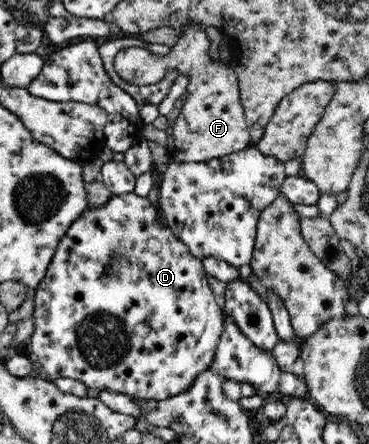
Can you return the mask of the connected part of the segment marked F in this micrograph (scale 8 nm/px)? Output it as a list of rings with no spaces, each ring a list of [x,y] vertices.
[[[189,23],[167,54],[169,68],[179,71],[179,74],[188,74],[190,78],[185,103],[172,124],[174,143],[169,149],[172,161],[208,161],[250,146],[251,137],[240,101],[238,76],[232,63],[224,65],[212,60],[209,51],[211,40],[201,30],[201,24]]]

